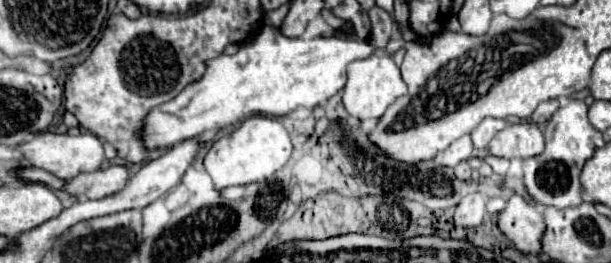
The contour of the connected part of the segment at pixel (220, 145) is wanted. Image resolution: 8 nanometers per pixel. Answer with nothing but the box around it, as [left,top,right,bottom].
[205,116,291,190]

